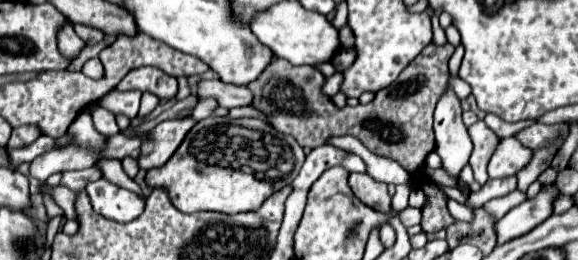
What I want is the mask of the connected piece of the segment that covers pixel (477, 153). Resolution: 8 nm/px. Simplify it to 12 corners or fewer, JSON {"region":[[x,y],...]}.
{"region":[[484,124],[468,128],[474,180],[486,184],[486,166],[500,138]]}

